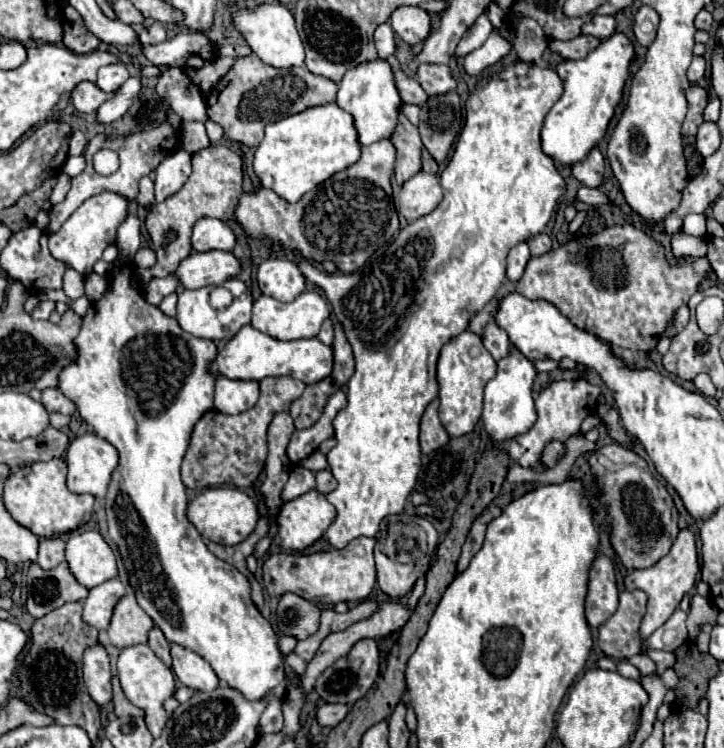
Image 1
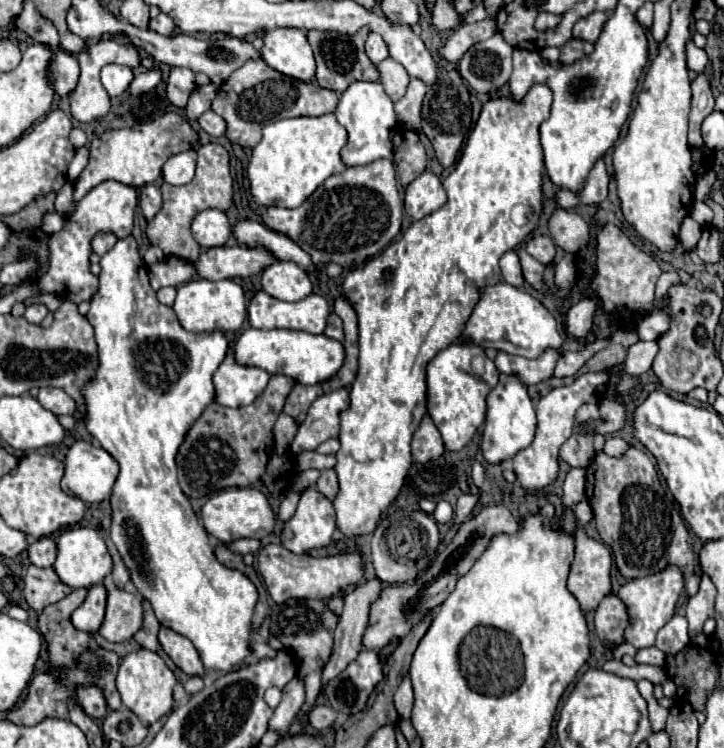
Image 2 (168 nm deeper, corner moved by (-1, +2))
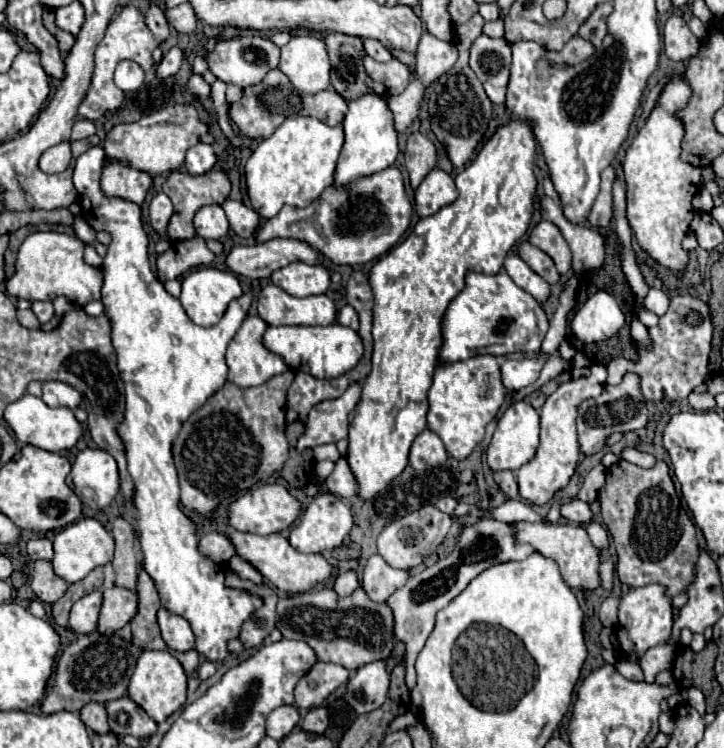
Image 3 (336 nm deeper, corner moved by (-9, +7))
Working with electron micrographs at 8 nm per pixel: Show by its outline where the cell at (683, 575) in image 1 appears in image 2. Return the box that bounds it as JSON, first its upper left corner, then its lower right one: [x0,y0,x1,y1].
[618,564,684,648]

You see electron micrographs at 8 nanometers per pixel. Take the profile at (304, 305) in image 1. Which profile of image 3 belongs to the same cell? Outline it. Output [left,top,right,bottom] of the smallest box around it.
[258,283,336,325]

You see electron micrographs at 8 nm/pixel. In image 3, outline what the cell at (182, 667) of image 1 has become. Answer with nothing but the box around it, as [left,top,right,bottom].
[156,607,194,651]

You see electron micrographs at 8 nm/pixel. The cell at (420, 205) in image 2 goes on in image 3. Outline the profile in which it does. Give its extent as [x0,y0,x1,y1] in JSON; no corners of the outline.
[414,169,458,217]

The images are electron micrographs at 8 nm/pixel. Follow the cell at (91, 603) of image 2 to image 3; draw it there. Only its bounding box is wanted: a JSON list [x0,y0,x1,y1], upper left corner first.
[70,591,102,635]

